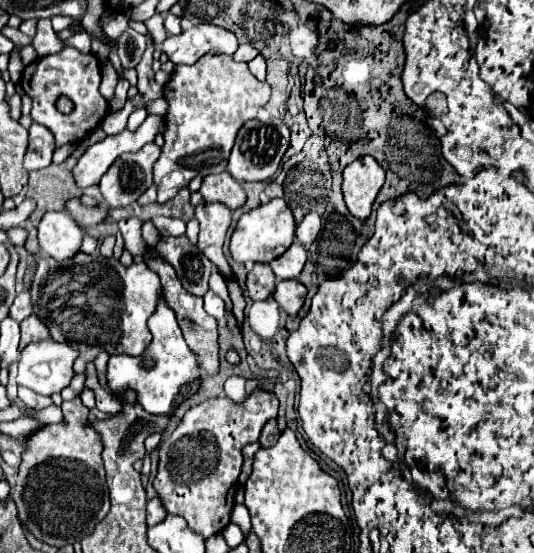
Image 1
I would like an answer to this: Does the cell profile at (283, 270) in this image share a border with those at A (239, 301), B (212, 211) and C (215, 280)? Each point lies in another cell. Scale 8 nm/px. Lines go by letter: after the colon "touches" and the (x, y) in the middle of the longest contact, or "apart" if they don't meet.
A: apart
B: apart
C: apart

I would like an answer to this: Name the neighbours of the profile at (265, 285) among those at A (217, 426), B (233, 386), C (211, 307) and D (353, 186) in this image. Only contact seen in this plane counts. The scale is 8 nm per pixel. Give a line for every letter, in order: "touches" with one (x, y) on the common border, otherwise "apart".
A: apart
B: apart
C: apart
D: apart

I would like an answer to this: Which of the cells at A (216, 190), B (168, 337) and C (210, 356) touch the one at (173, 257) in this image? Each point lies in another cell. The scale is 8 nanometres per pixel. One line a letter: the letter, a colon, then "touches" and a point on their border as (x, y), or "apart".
A: apart
B: apart
C: touches (178, 277)

